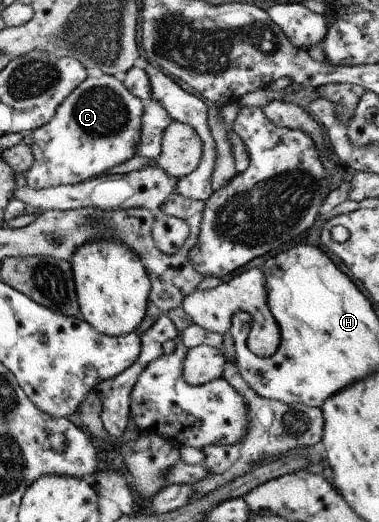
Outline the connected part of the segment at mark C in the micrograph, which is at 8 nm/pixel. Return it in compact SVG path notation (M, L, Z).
M104 74L98 79L88 77L64 99L49 123L30 133L34 138L34 143L30 146L33 163L25 173L27 185L36 190L67 184L77 185L102 176L113 167L134 158L141 141L143 114L142 101L128 91L120 77L109 74Z

